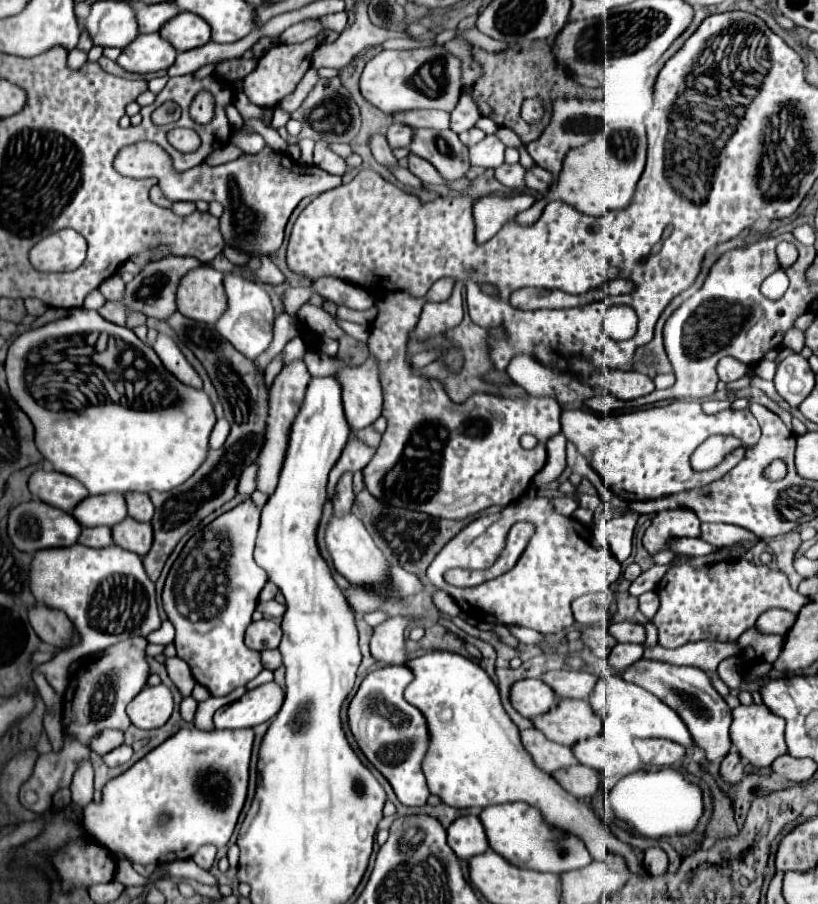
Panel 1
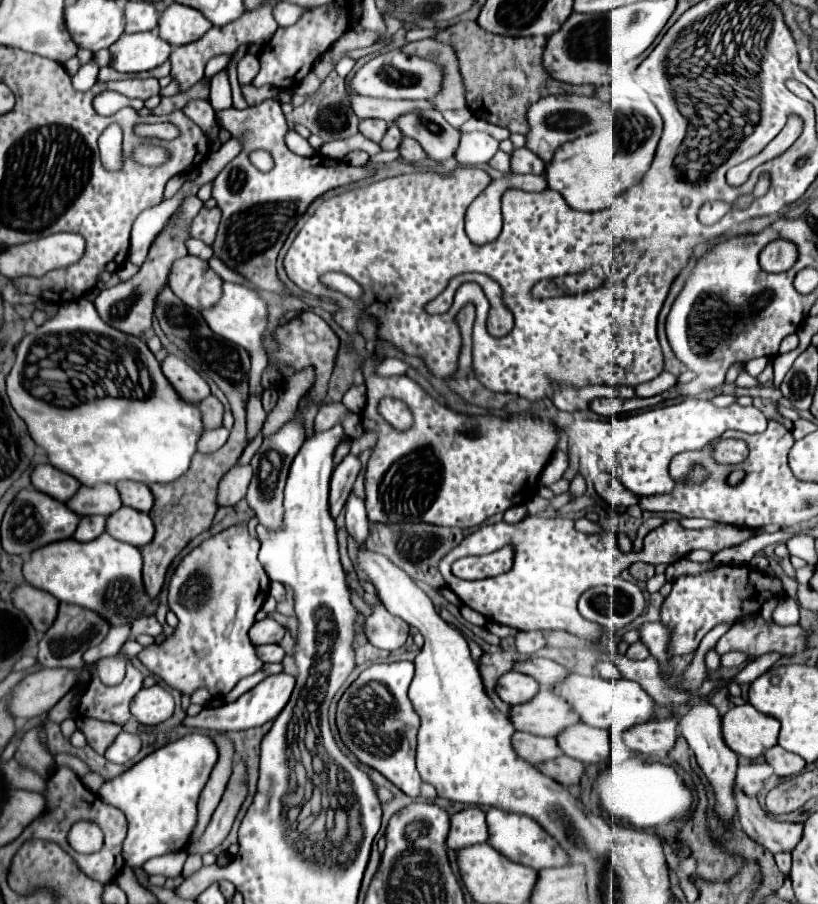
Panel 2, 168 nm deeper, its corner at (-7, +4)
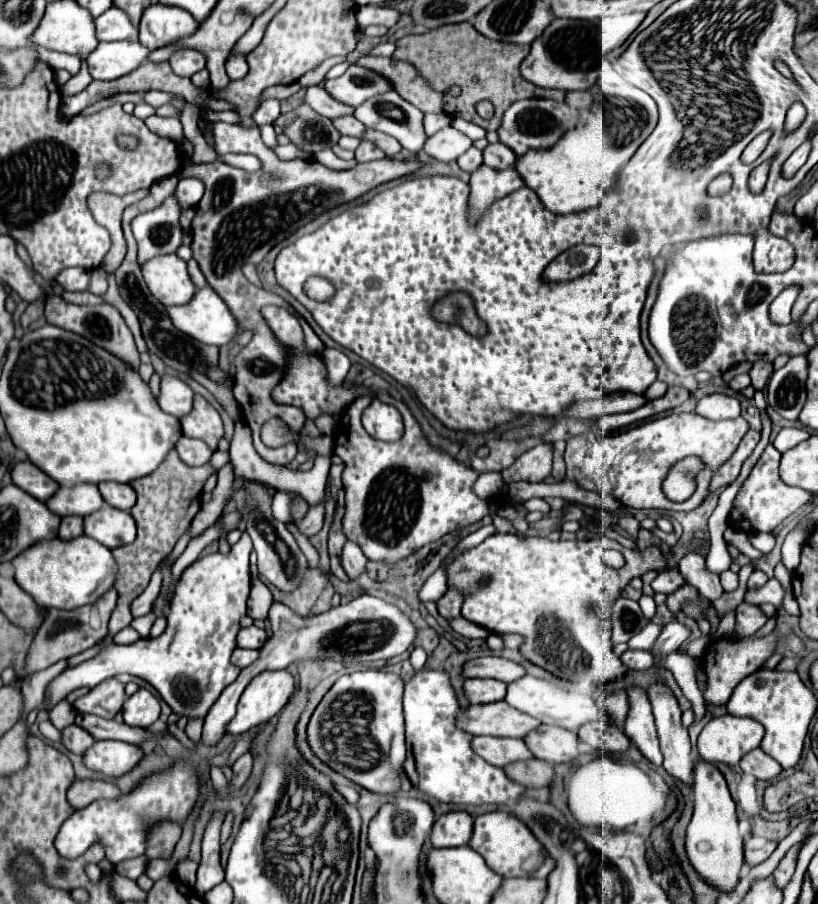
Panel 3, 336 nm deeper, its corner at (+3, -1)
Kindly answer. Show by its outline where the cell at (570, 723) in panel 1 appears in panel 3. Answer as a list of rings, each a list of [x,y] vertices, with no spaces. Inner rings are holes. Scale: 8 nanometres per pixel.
[[[506,701],[488,705],[470,705],[458,719],[460,729],[472,735],[492,735],[492,737],[516,737],[524,739],[530,731],[540,727],[538,719],[516,711]]]

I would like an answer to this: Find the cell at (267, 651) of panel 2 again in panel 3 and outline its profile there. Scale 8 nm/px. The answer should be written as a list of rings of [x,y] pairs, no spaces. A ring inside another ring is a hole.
[[[236,649],[232,655],[232,663],[238,665],[240,669],[244,669],[244,667],[252,665],[258,657],[260,657],[258,649]]]

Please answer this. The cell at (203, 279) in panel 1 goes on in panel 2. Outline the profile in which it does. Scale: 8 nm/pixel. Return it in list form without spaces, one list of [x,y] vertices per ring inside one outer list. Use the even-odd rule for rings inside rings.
[[[190,254],[186,258],[178,258],[172,264],[168,286],[194,310],[214,306],[222,292],[222,280],[210,270],[208,262]]]

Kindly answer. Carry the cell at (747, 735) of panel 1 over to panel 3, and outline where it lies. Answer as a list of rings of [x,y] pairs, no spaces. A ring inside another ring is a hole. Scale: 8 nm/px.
[[[714,717],[698,737],[698,753],[710,763],[738,765],[738,761],[760,747],[764,727],[748,717]]]

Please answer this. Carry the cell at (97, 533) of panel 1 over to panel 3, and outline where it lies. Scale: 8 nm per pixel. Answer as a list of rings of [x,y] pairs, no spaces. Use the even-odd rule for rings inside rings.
[[[78,515],[62,517],[62,525],[60,525],[60,531],[58,531],[58,537],[64,539],[64,541],[70,541],[70,539],[76,539],[80,535],[84,535],[84,519],[78,517]]]

